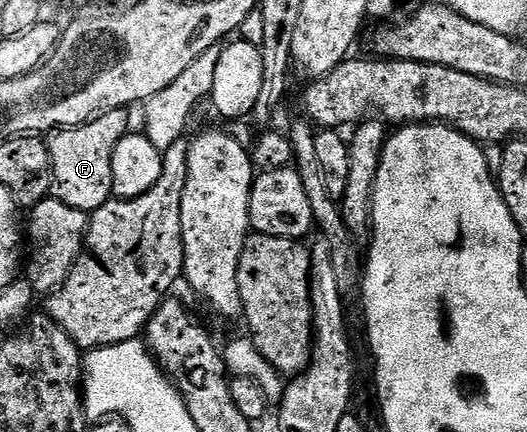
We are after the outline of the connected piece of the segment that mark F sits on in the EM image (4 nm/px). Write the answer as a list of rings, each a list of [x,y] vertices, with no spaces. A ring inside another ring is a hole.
[[[128,108],[104,111],[80,127],[56,129],[46,136],[45,142],[51,154],[51,189],[54,198],[73,209],[88,213],[96,211],[112,198],[113,149],[132,128],[131,113]]]

